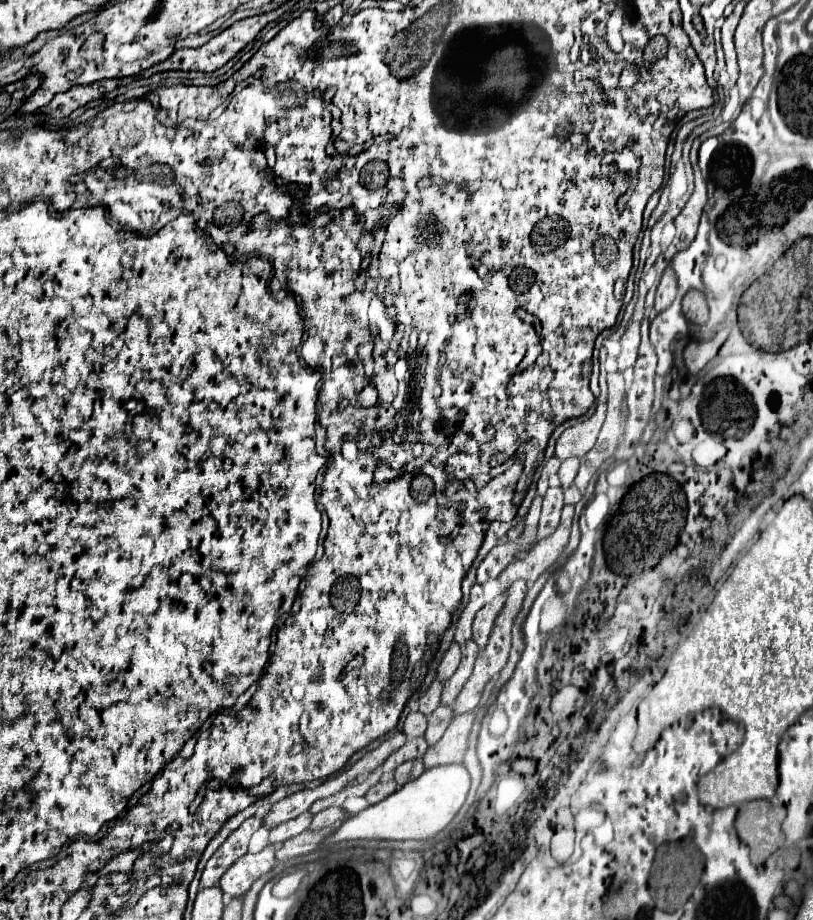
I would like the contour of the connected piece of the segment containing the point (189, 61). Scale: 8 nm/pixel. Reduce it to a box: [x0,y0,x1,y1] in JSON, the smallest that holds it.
[152,10,284,74]

